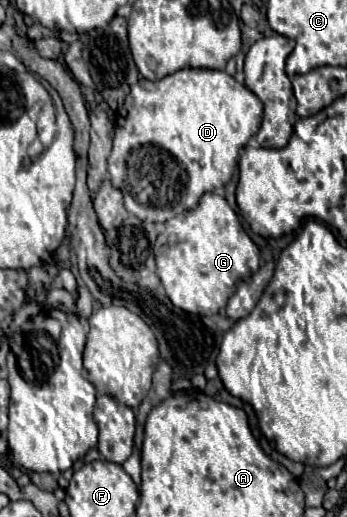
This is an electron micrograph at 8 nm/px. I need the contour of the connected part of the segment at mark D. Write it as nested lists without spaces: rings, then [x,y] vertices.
[[[182,68],[154,82],[140,78],[126,96],[116,120],[114,148],[108,158],[110,182],[124,194],[124,206],[130,214],[144,222],[166,222],[192,210],[204,192],[212,192],[230,182],[240,150],[258,132],[260,122],[260,98],[224,70]]]

